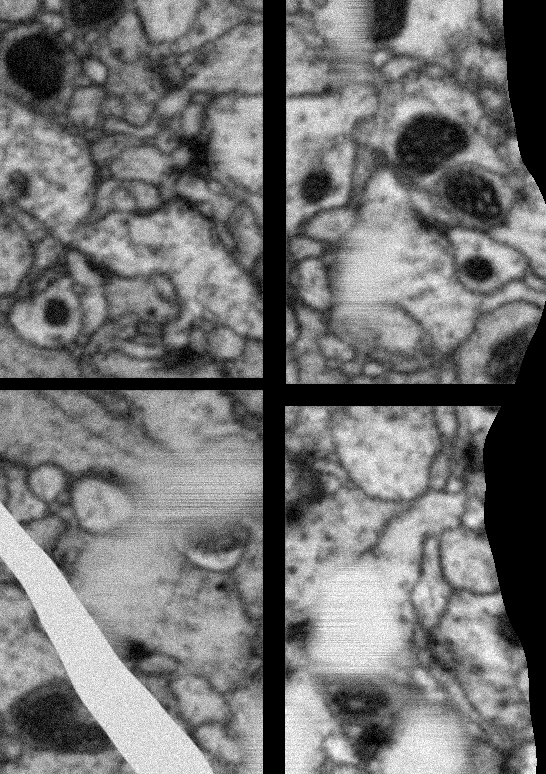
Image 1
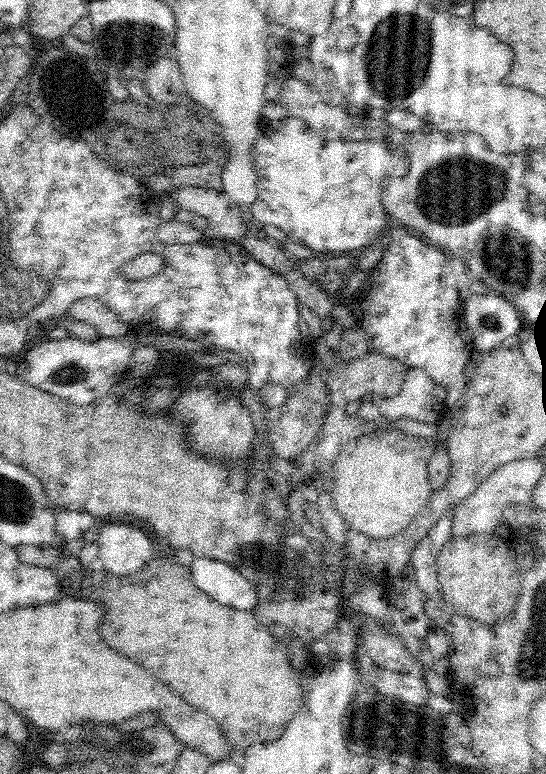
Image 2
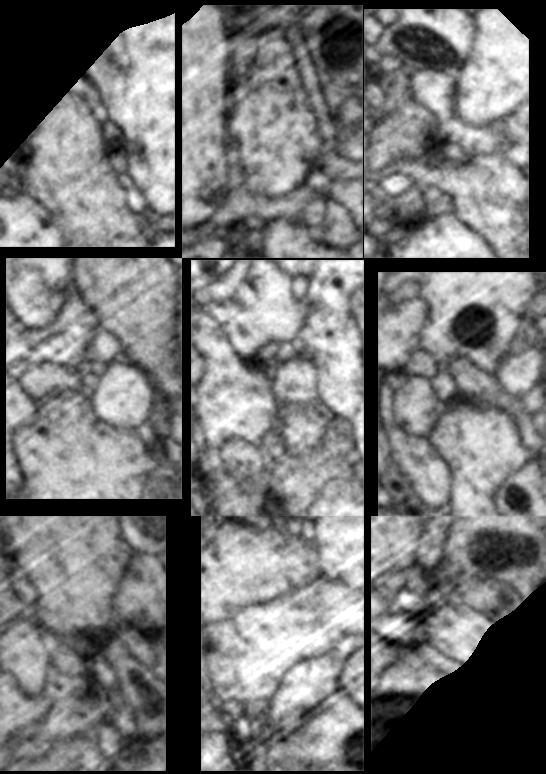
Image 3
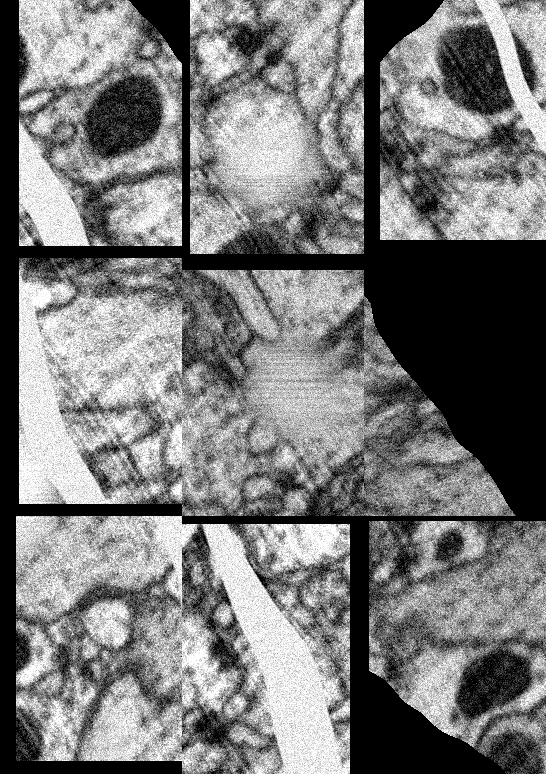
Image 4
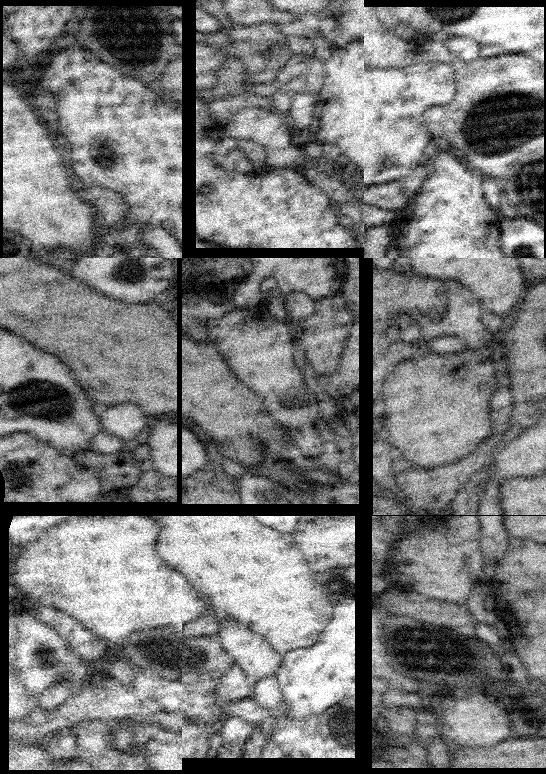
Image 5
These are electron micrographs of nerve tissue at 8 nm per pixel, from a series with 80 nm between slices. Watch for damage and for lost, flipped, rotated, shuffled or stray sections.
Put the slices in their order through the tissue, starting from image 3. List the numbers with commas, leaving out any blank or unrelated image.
3, 1, 5, 2, 4

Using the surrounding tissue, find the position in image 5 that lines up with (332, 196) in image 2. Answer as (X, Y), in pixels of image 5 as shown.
(379, 127)

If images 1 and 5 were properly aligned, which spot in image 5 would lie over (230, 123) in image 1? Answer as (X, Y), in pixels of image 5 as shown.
(354, 82)

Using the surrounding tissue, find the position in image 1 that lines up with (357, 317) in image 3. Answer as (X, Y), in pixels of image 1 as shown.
(219, 255)

